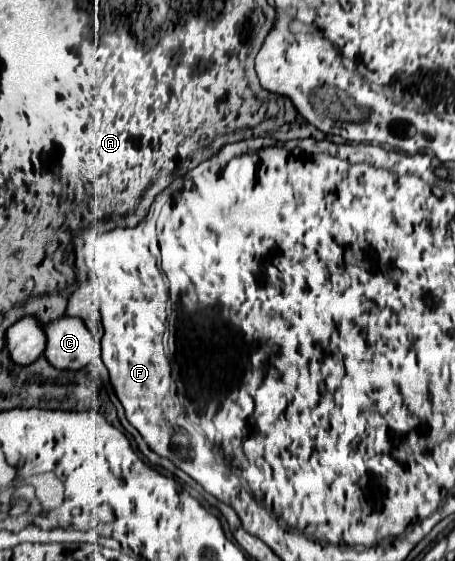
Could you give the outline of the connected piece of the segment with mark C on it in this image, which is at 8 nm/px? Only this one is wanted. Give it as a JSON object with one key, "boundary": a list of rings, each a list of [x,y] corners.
{"boundary":[[[59,317],[55,321],[43,323],[43,333],[47,339],[43,357],[55,369],[77,371],[89,363],[93,337],[81,319]]]}

